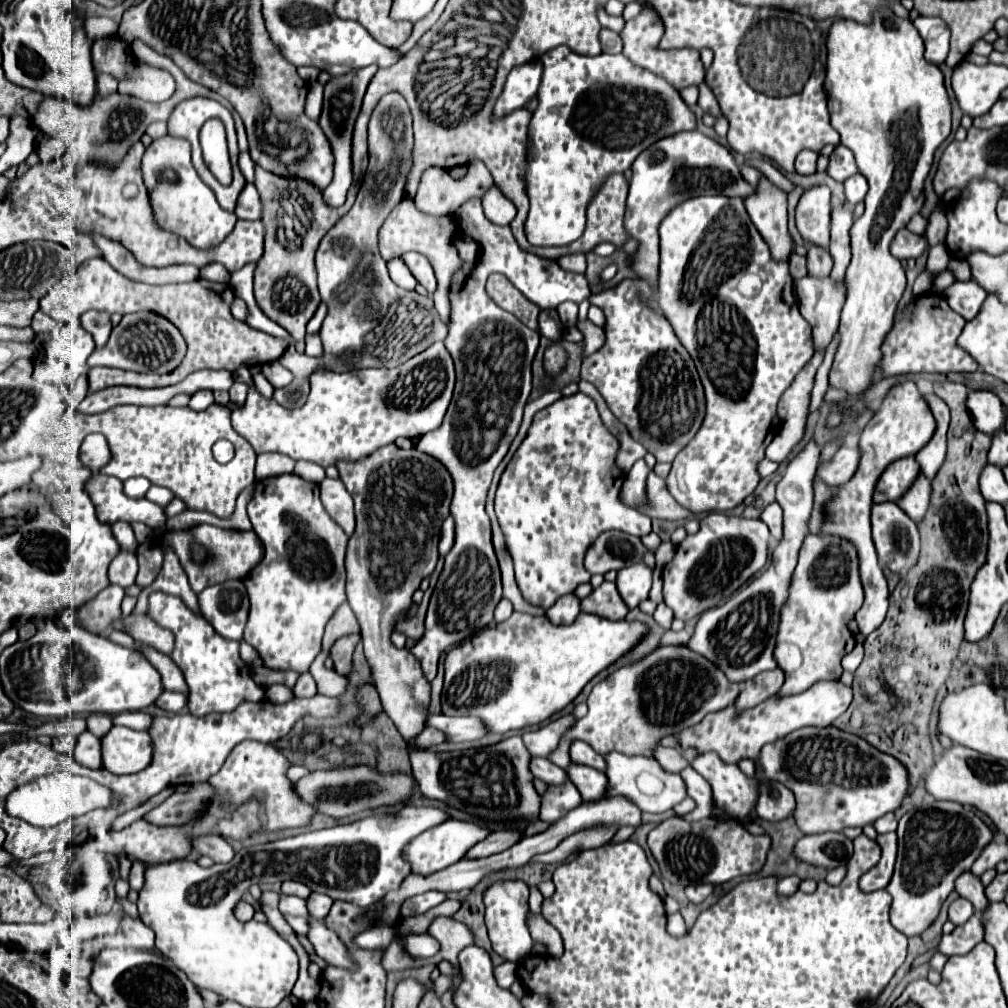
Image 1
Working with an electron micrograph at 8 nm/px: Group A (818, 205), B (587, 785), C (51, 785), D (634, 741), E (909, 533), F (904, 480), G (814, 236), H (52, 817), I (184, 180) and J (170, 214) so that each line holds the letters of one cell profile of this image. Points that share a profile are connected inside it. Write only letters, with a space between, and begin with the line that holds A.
A G
B
C H
D
E
F
I J

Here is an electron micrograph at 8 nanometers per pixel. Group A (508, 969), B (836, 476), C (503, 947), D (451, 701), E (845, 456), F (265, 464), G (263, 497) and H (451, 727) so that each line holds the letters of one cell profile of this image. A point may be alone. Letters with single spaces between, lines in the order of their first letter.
A
B E
C
D
F
G
H

